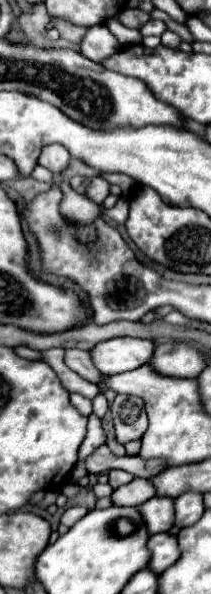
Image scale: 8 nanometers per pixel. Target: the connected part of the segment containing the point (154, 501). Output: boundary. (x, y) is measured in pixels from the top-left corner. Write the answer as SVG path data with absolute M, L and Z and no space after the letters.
M151 498L145 504L141 504L141 514L147 522L147 528L151 534L157 532L169 532L173 528L173 498Z

